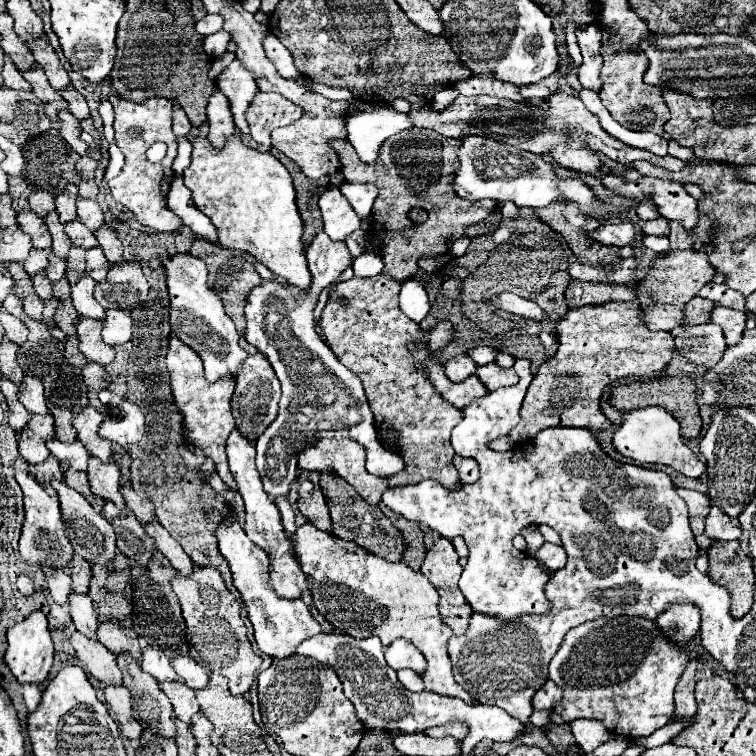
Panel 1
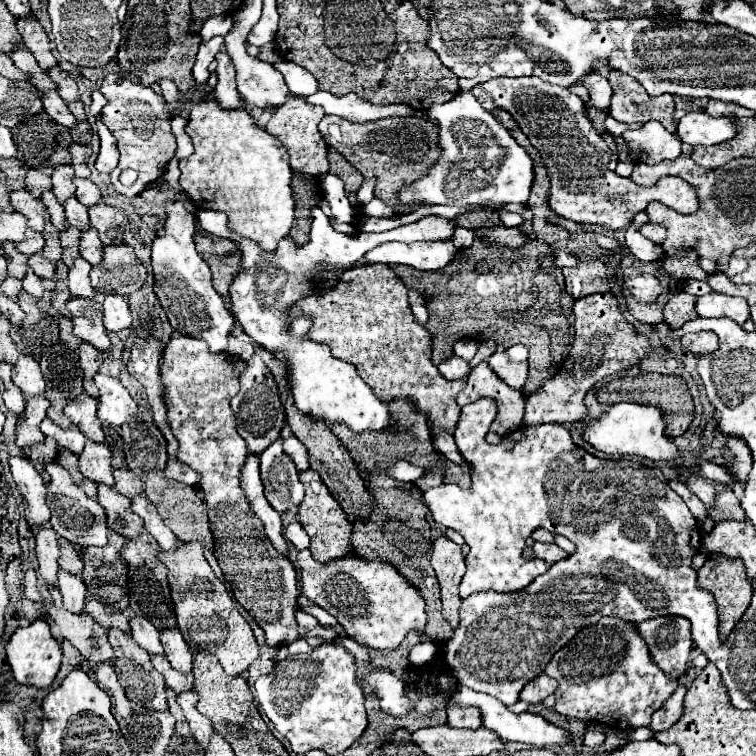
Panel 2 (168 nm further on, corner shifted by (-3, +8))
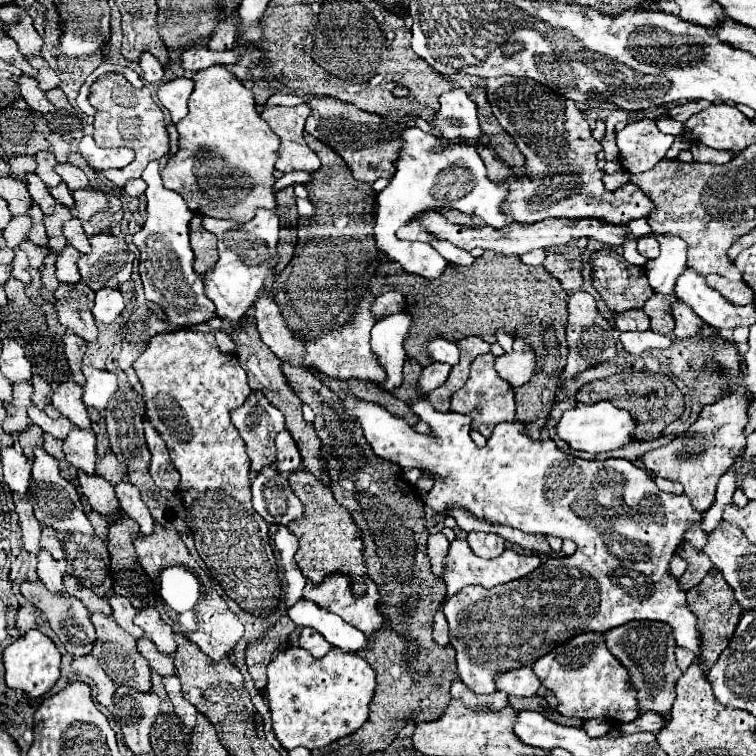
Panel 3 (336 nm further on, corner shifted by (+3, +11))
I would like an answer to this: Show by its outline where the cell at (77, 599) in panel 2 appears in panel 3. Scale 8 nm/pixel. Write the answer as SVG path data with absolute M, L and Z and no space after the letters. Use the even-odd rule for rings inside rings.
M46 549L38 553L38 579L46 585L48 591L58 593L62 591L62 577L64 577L64 561L54 561Z

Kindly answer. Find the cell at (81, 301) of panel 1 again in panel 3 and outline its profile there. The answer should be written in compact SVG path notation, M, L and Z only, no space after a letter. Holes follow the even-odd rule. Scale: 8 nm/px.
M66 245L62 251L56 253L56 277L60 283L76 283L80 281L80 273L76 267L76 259L80 257L80 253L72 247Z

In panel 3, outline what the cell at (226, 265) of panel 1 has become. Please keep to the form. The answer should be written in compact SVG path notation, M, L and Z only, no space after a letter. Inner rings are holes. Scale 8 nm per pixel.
M194 215L190 221L190 245L194 251L194 271L198 275L204 275L210 269L210 265L216 265L218 249L216 249L216 235L208 233L202 227L200 215Z

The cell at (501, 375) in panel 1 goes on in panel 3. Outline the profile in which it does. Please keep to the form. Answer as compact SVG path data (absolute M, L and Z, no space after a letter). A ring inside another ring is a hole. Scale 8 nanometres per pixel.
M514 339L514 351L496 357L496 371L512 387L520 387L530 381L536 369L536 353L526 339Z

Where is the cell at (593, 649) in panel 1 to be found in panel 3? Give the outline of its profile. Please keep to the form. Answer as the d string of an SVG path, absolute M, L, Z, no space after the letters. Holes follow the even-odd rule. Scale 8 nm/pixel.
M580 633L540 657L532 671L558 697L558 713L576 719L606 717L612 723L630 723L638 717L636 691L628 685L626 667L606 649L602 633Z

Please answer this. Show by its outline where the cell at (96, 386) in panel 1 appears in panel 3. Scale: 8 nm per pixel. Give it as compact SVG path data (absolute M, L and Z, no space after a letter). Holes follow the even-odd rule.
M66 331L62 335L62 343L64 343L64 353L66 353L66 359L68 359L70 373L72 373L74 381L78 385L84 385L84 375L82 375L80 367L82 367L82 357L86 353L86 341L82 337L78 337L76 333Z

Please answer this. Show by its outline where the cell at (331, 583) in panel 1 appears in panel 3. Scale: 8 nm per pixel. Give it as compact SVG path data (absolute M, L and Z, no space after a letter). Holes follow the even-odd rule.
M336 573L336 575L332 575L332 577L326 577L326 579L324 579L320 585L316 585L316 587L308 581L306 587L304 587L304 599L310 599L310 601L314 601L316 605L322 605L322 609L326 609L326 611L342 617L346 623L350 623L350 625L354 625L356 629L360 629L366 637L372 637L372 635L380 629L380 623L382 623L382 617L380 617L380 613L378 613L378 609L376 609L376 607L378 607L378 597L380 597L380 593L378 593L378 587L374 585L374 581L370 581L370 577L364 577L364 583L368 585L368 593L366 593L364 597L354 597L354 595L350 593L352 579L346 577L346 575Z

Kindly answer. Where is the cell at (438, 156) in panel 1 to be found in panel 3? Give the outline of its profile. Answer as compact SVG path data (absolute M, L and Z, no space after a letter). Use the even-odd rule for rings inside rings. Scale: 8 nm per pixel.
M312 97L308 105L312 111L306 119L306 133L318 137L322 143L338 151L356 181L374 183L380 177L390 179L390 175L394 175L394 159L398 157L398 149L402 145L400 135L406 125L388 121L374 113L366 113L352 103L344 103L332 97Z

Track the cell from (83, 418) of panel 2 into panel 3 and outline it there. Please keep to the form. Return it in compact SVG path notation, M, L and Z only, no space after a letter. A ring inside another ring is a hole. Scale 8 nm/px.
M66 381L58 385L58 389L52 393L52 405L68 417L76 427L90 429L90 419L86 413L86 407L82 403L82 387L74 381Z

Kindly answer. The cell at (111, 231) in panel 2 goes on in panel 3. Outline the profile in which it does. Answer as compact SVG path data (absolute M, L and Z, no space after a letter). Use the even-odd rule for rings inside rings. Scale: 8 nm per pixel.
M94 187L72 191L76 217L82 221L86 235L110 233L122 221L122 203L116 195L106 195Z

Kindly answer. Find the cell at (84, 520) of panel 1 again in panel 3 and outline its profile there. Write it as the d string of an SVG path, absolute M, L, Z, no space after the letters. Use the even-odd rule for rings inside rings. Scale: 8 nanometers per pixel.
M40 447L34 449L34 465L32 465L32 475L30 475L30 503L34 507L36 519L42 525L48 525L60 533L72 533L72 531L80 531L80 533L88 533L88 535L94 533L90 521L84 513L82 495L70 481L66 481L60 475L58 461Z

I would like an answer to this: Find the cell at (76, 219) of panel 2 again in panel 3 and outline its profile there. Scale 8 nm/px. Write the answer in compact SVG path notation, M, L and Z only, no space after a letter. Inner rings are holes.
M60 183L60 185L56 185L56 187L48 189L48 191L50 191L50 195L52 195L60 205L64 205L64 207L72 207L72 205L74 205L72 195L70 195L70 189L66 187L66 183Z

